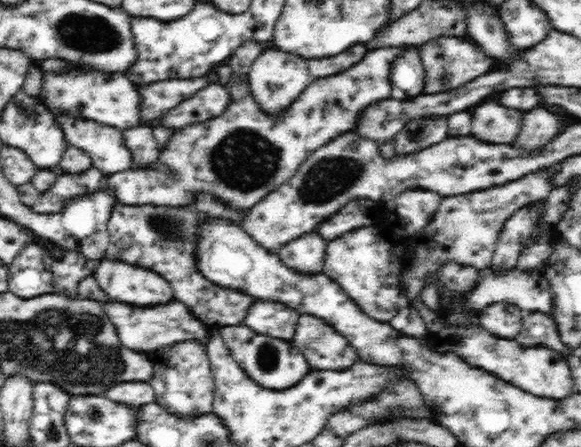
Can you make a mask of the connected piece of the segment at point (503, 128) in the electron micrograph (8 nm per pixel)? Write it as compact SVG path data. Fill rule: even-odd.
M489 101L475 107L472 121L471 136L487 143L513 144L522 131L523 112Z

